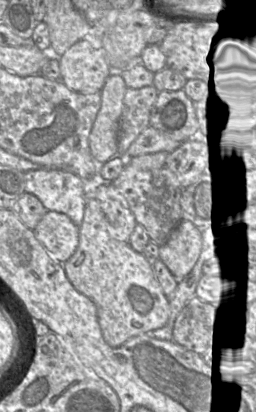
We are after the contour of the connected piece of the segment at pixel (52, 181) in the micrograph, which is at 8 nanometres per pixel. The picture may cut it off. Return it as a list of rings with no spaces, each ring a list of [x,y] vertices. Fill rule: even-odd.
[[[59,169],[29,170],[25,175],[25,192],[35,195],[48,211],[66,214],[76,226],[80,226],[85,212],[85,180],[70,171]]]

